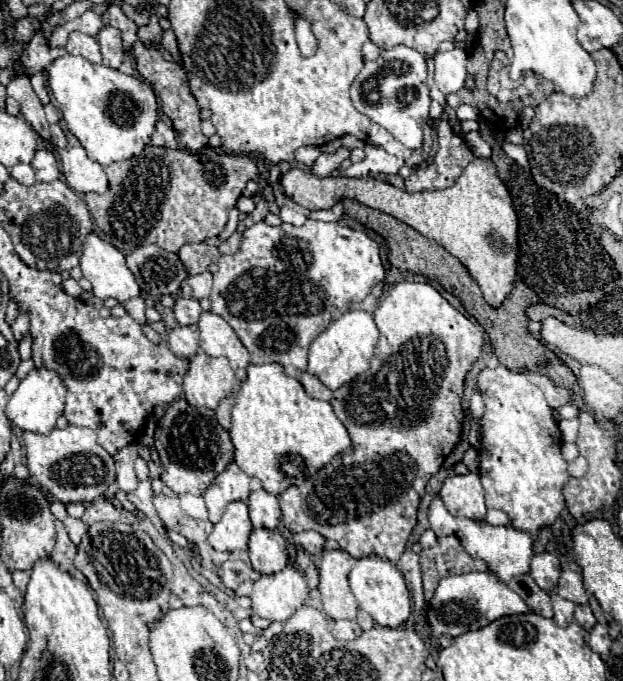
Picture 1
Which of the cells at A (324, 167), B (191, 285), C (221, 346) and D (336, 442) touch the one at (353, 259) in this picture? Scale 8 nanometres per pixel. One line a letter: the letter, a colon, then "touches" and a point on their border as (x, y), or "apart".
A: apart
B: touches (211, 287)
C: touches (233, 331)
D: touches (277, 363)

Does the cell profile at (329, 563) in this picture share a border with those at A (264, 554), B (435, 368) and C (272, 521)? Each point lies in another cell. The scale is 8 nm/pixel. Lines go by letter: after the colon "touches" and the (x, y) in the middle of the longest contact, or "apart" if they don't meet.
A: apart
B: touches (347, 552)
C: apart

